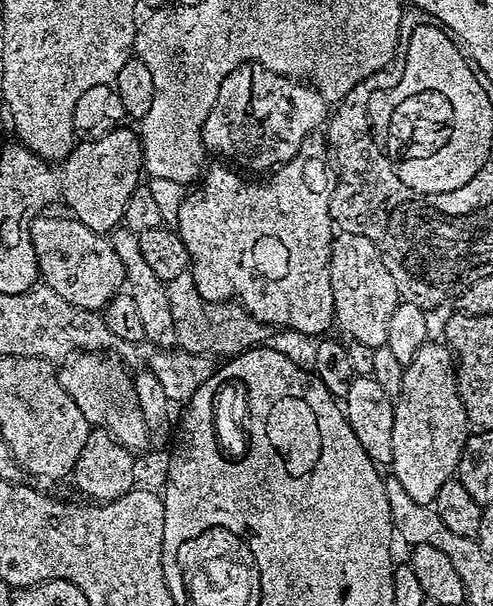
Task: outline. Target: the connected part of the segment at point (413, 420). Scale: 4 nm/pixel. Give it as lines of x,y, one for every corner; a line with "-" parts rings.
429,343
423,345
411,363
404,367
400,394
394,398
394,459
390,466
391,476
402,483
414,503
432,505
442,483
456,477
456,468
462,455
462,447
470,435
466,407
460,398
456,382
456,366
452,350
447,344

